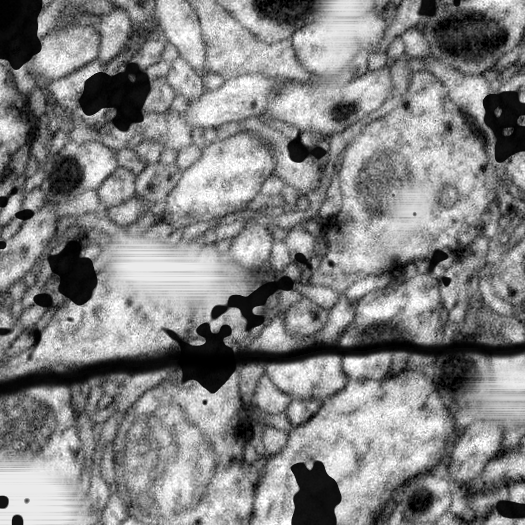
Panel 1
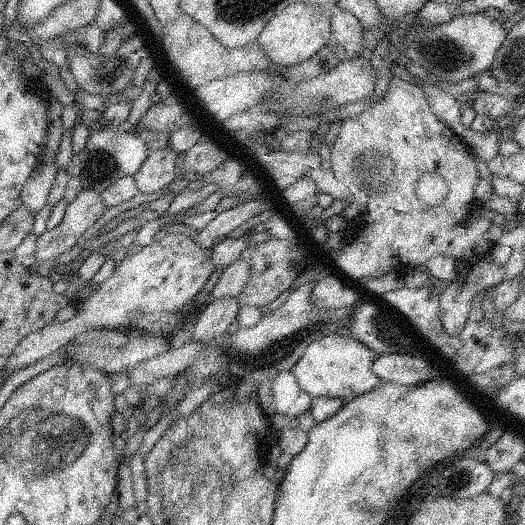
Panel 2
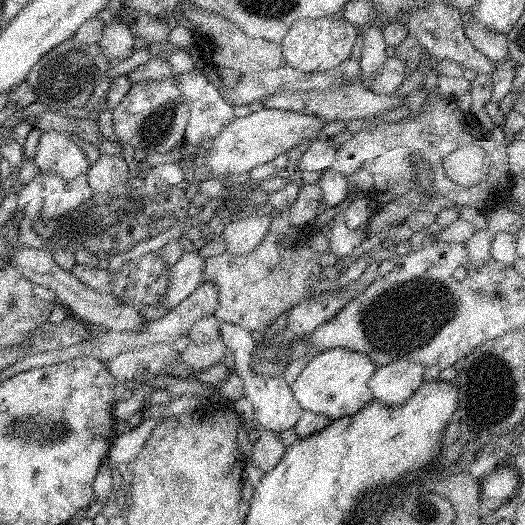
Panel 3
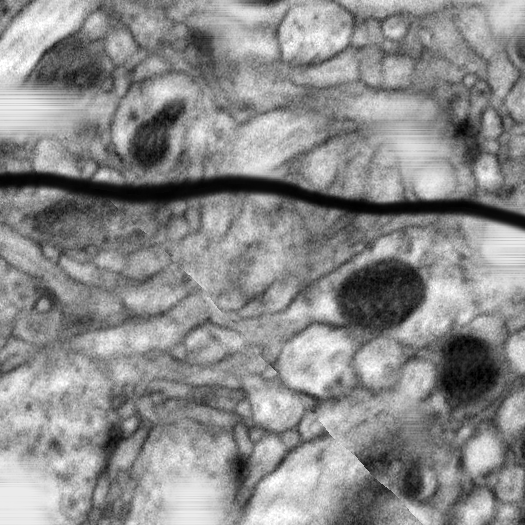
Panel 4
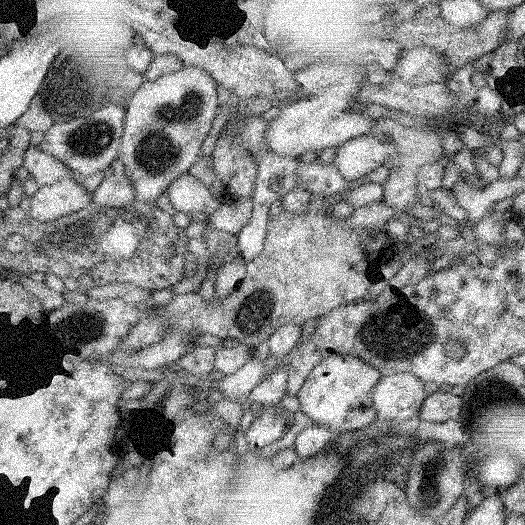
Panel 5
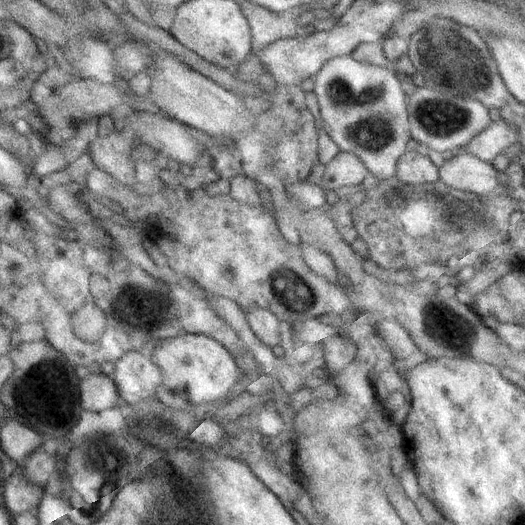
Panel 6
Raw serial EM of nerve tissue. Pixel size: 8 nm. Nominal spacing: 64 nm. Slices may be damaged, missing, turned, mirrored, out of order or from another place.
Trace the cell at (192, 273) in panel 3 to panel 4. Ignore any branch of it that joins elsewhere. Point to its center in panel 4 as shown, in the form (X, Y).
(158, 295)

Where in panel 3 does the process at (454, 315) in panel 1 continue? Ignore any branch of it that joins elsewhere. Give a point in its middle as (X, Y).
(501, 220)

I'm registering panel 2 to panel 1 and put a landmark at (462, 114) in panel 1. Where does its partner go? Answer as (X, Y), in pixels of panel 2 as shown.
(440, 122)

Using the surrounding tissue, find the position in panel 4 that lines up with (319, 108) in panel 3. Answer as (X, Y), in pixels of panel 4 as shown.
(316, 106)

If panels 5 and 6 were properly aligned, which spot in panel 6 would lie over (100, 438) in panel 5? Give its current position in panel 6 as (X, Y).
(425, 435)

